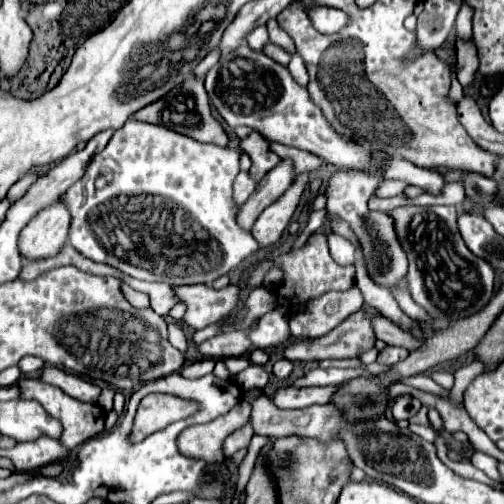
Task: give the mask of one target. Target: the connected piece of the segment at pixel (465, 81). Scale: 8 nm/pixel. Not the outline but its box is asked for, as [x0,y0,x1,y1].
[456,40,478,88]

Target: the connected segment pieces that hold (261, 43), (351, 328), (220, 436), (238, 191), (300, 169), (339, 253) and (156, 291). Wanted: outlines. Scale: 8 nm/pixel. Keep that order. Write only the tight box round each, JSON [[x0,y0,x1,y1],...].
[[246,26,268,50],[286,308,376,360],[178,400,250,464],[234,172,256,206],[272,144,324,178],[328,232,356,266],[124,276,176,316]]

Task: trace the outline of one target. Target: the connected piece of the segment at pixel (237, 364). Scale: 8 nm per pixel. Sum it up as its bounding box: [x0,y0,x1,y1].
[222,356,250,376]

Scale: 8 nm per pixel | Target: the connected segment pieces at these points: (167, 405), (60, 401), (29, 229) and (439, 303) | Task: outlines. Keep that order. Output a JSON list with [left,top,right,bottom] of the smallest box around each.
[[132,394,198,442],[18,378,106,448],[18,202,70,260],[390,206,494,322]]

